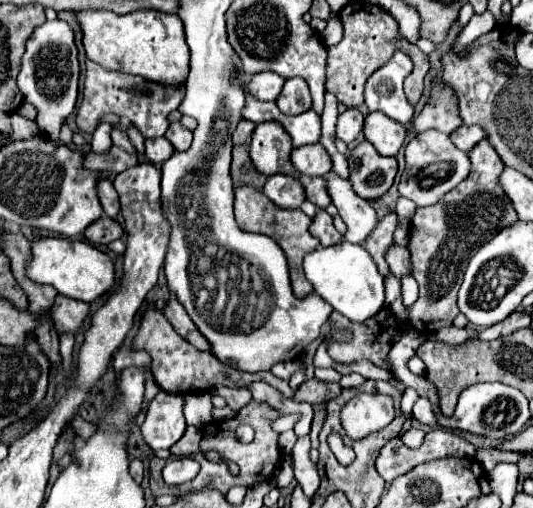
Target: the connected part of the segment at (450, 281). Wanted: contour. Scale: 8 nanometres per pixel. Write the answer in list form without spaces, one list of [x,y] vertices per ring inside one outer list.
[[[483,139],[469,151],[471,173],[465,181],[461,181],[453,191],[443,195],[437,205],[417,209],[411,219],[411,263],[413,277],[419,283],[419,299],[409,309],[409,325],[423,335],[431,335],[441,327],[453,323],[459,315],[457,307],[457,291],[461,287],[461,279],[469,259],[475,251],[485,245],[501,227],[517,221],[517,213],[513,211],[509,199],[501,191],[497,179],[503,171],[503,163],[491,143]]]

